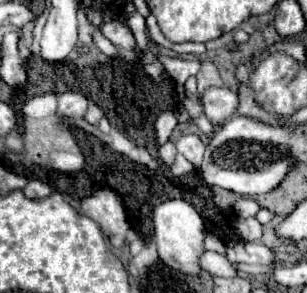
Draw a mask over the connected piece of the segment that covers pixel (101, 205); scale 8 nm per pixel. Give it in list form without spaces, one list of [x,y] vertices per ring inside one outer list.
[[[103,188],[97,190],[93,196],[85,198],[81,202],[79,214],[95,220],[115,248],[121,248],[125,244],[125,234],[129,230],[129,224],[125,208],[113,190]]]

